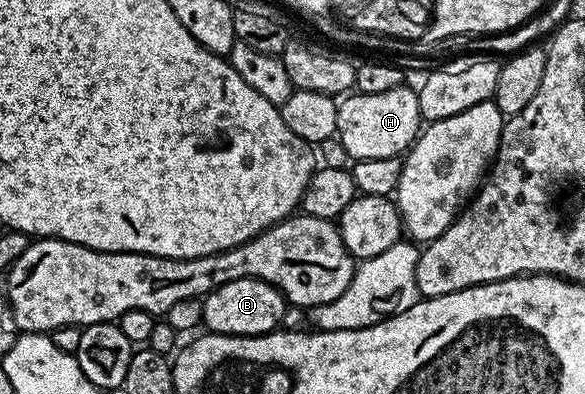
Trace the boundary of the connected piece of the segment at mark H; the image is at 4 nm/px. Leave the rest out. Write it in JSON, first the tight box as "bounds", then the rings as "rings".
{"bounds":[336,84,421,160],"rings":[[[405,84],[398,88],[390,88],[390,92],[374,92],[362,94],[349,93],[341,97],[338,102],[338,124],[336,125],[336,138],[340,146],[349,154],[349,159],[378,160],[379,158],[395,158],[403,155],[416,141],[421,129],[420,96],[411,85]]]}

